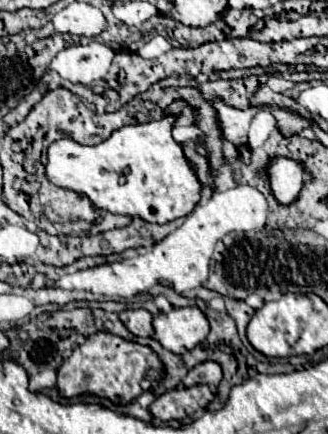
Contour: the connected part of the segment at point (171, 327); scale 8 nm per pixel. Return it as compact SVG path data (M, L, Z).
M175 307L169 313L153 317L155 339L171 353L191 351L209 333L207 317L199 307Z

